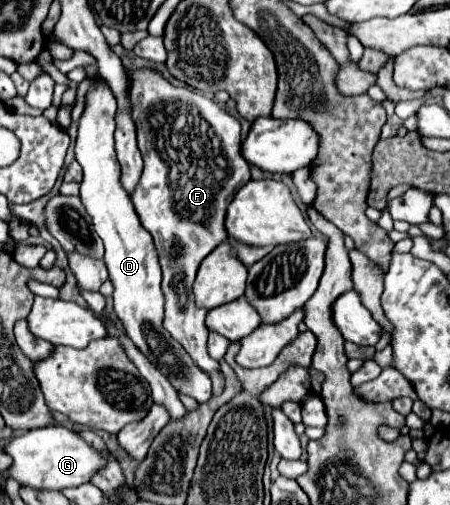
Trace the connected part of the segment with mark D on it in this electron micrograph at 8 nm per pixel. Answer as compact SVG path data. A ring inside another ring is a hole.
M85 65L83 69L87 73L85 79L91 81L91 87L89 87L89 91L85 95L85 109L83 109L83 115L79 119L79 133L77 133L75 155L77 155L79 165L83 167L83 173L85 173L85 177L81 181L81 201L83 201L85 209L87 209L87 213L93 219L95 233L105 243L105 263L107 263L107 269L109 269L109 279L113 281L113 287L115 287L115 293L113 293L115 315L123 323L127 337L151 361L151 365L155 365L171 381L171 385L175 387L177 393L189 395L197 403L207 403L211 399L211 395L213 395L211 393L211 379L209 379L209 375L205 371L201 371L193 363L193 359L187 355L187 351L163 327L161 267L159 267L159 261L157 261L157 253L155 253L151 235L139 223L139 217L135 213L135 207L131 203L131 197L121 187L121 181L119 181L119 163L117 163L117 157L115 157L115 113L117 113L117 99L113 97L113 91L107 87L107 83L103 83L103 79L99 77L97 65Z

